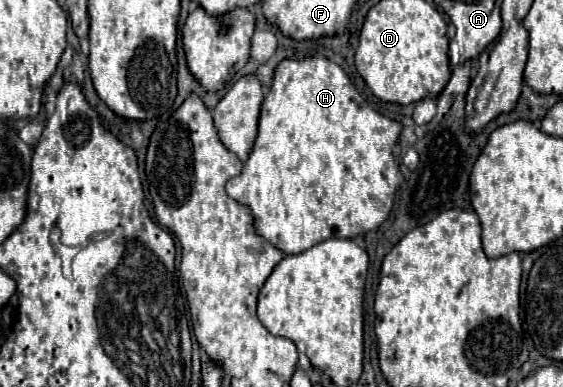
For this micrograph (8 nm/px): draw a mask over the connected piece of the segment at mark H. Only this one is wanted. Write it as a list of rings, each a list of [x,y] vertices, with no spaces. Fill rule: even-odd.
[[[325,57],[281,61],[267,99],[261,105],[255,147],[243,163],[241,175],[227,183],[227,195],[249,207],[255,233],[285,255],[303,253],[331,237],[355,239],[367,231],[375,231],[391,213],[395,191],[403,181],[391,151],[399,133],[399,122],[371,109],[339,65]]]

